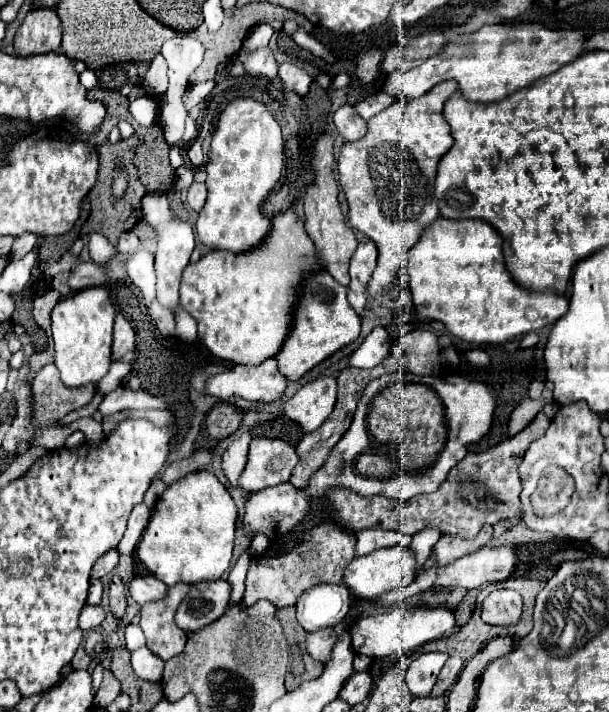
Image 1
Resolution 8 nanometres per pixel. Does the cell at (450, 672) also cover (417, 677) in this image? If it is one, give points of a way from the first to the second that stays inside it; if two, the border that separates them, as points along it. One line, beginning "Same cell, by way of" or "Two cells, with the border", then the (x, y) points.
Two cells, with the border (431, 695), (432, 688), (434, 687), (434, 684), (436, 684), (438, 676), (442, 671), (442, 668), (446, 665), (446, 662), (451, 657)

